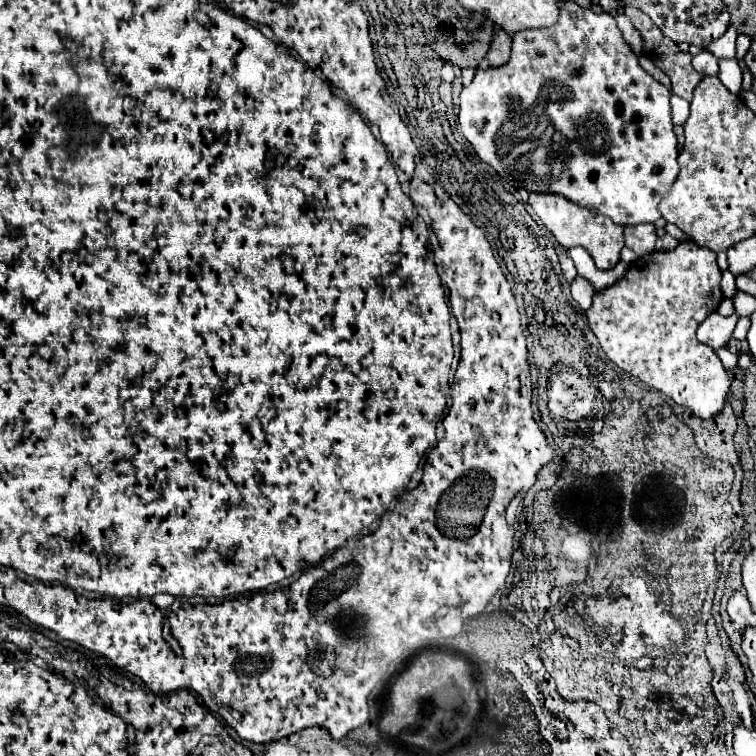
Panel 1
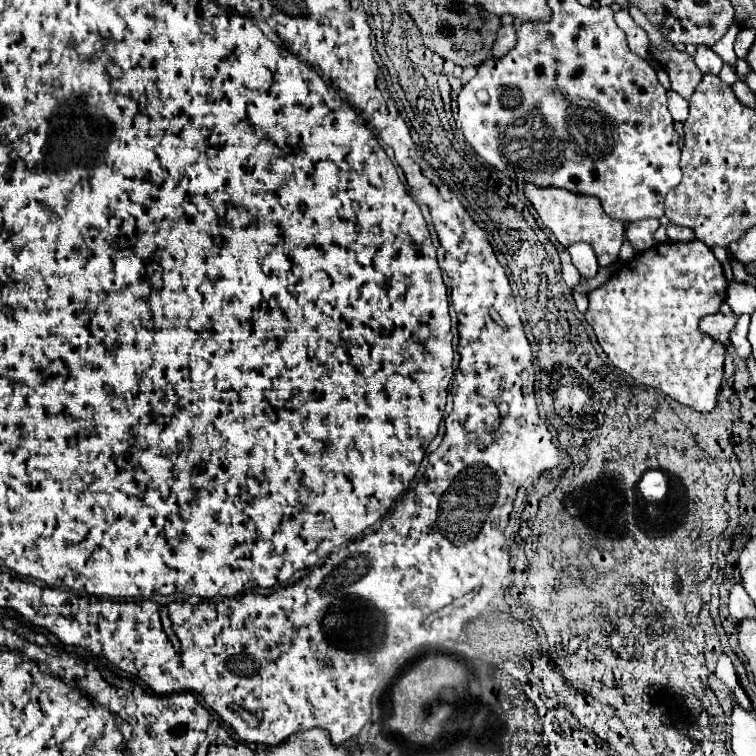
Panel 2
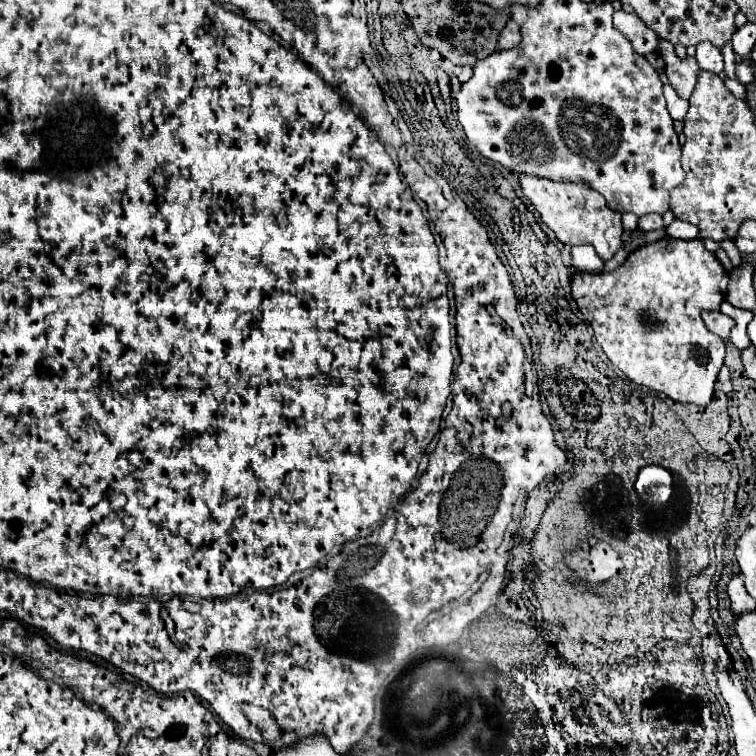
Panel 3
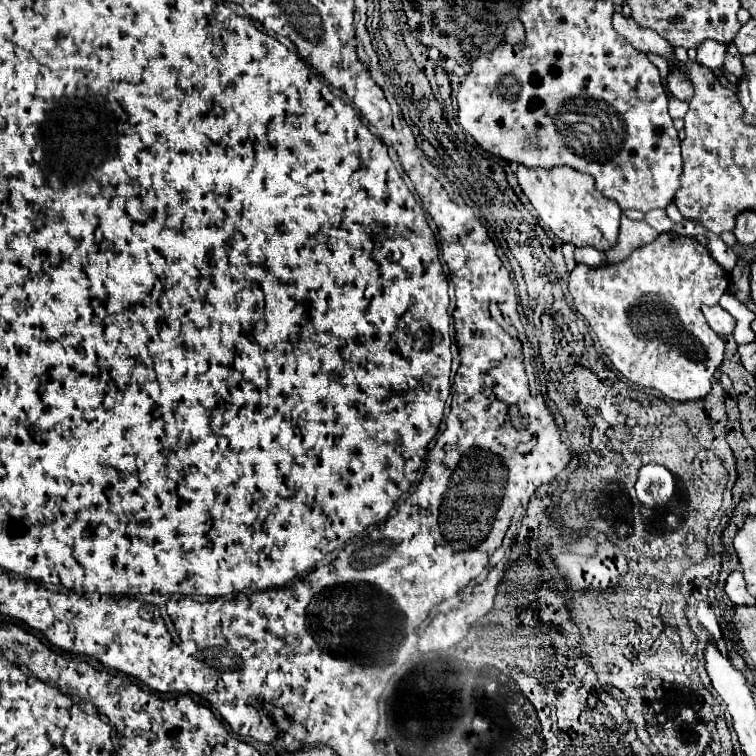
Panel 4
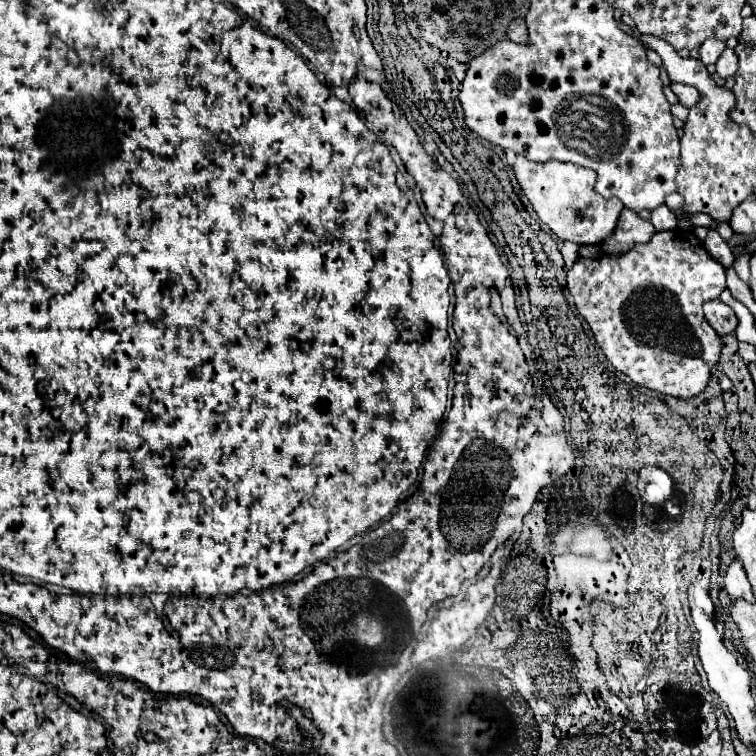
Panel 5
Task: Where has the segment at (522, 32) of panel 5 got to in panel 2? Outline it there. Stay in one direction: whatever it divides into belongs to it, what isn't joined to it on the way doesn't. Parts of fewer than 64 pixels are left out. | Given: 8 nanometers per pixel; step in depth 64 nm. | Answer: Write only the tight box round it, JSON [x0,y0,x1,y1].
[492,24,516,58]

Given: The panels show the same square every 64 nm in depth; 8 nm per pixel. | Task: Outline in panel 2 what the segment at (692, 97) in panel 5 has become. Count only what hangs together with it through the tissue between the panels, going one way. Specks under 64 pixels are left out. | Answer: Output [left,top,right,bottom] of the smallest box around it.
[630,6,702,98]

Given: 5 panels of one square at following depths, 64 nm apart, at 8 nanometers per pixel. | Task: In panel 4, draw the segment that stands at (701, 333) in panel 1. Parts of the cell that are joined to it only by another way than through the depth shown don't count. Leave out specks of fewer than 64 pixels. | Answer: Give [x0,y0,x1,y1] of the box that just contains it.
[702,304,736,336]

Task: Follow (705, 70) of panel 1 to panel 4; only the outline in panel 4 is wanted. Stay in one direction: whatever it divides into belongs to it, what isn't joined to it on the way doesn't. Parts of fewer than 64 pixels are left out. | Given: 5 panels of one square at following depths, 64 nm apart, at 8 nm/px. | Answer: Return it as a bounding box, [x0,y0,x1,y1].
[696,40,726,70]

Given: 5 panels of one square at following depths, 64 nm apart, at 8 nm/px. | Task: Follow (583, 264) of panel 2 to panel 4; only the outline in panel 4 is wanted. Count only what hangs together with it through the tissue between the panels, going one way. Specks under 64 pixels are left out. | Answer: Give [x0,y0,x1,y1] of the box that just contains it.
[574,247,606,267]

